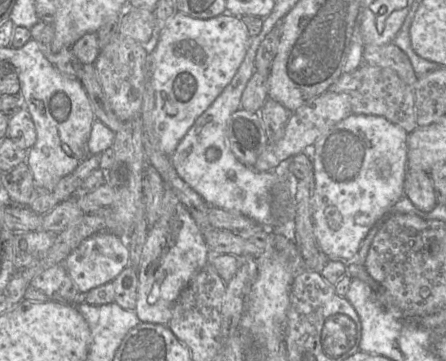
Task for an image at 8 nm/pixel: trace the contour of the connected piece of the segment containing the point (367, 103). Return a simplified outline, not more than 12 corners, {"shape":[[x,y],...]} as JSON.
{"shape":[[367,63],[350,92],[352,114],[418,127],[413,87]]}

